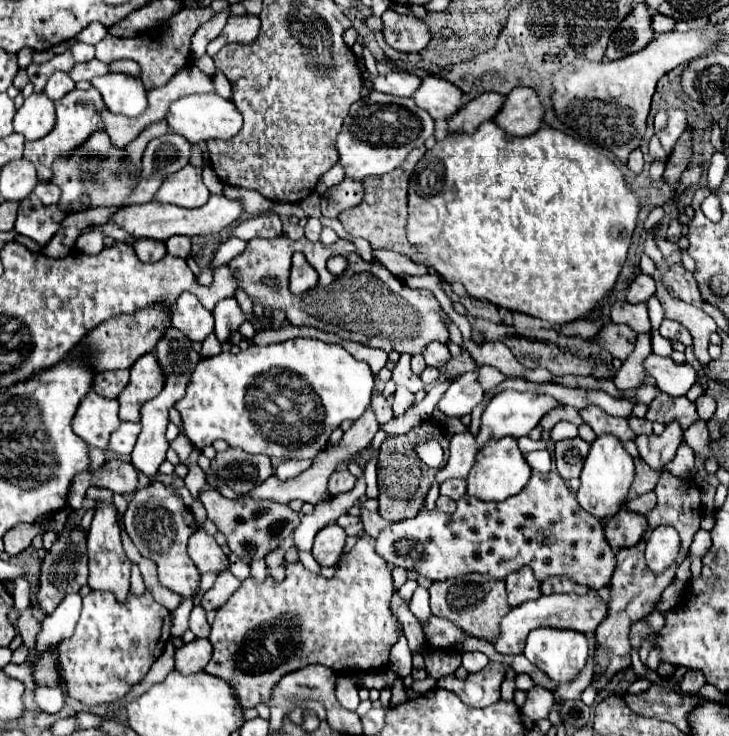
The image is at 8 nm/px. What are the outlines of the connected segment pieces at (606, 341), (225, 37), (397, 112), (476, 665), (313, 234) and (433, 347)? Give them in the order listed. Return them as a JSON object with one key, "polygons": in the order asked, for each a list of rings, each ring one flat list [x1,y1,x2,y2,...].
{"polygons":[[[611,324,611,326,605,326,597,334,597,338,603,344,603,348,611,352,613,358,625,360,633,352,633,348,635,348,637,334,629,326,625,326,625,324]],[[243,14,243,16,229,16,223,32,207,46,207,54,215,56,219,48,223,48,229,42,239,42,239,44,251,44,257,34,259,34,259,16]],[[371,92,367,98,361,98,351,106,343,122,335,140,335,150,339,154,337,162,343,166,345,176,355,180,387,174,395,170,413,148,423,146,429,136,433,136,433,118,419,108,413,98]],[[467,652,467,654,463,654,463,666,465,666,465,670,469,674,483,670,487,666,487,662,489,662,487,656,481,654,481,652]],[[309,218,307,226,305,226,305,236,311,240,311,242,317,242,319,240,319,232,321,232,321,222,317,218]],[[431,342,431,344,425,348,423,358,425,358,427,366,435,366,435,368,439,368,439,366,443,366,443,364,447,364,447,362,451,360,451,354,449,354,447,344]]]}

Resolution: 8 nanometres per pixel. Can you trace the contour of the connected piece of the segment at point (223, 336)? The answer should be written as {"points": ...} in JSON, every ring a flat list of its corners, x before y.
{"points":[[225,298,223,302,219,302,213,310,213,318,215,318,215,336,219,342,225,342,231,332,235,332,243,322,247,320,255,320,255,314,245,314,235,298]]}

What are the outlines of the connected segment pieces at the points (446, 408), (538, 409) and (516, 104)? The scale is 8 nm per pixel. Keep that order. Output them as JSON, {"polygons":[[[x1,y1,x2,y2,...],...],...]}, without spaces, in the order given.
{"polygons":[[[467,372,451,382,449,390,443,394,435,408,449,418,461,418,465,414,471,414,471,410,483,400,483,394,485,392,481,384,477,382,477,372]],[[503,390,499,392,491,402,489,406,485,408,483,412,483,418,481,418,481,432,477,436,477,444,479,448,491,440,491,438,503,438,503,436,513,436,513,438,521,438,521,436,527,436,535,426,537,422,553,408,559,408,561,402,557,402,553,396,547,396,547,394,537,394,537,392,515,392,515,390]],[[515,88,507,96,503,110,495,116,495,124,509,136,531,136,541,128,543,116,545,108,537,92,531,88]]]}

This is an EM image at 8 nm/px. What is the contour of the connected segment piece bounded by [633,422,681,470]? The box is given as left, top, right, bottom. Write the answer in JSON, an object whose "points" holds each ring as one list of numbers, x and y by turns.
{"points":[[671,422,663,434,638,435,633,442,641,460,645,460,655,470,663,470,665,464,675,458,677,446,681,444,681,428,677,422]]}

